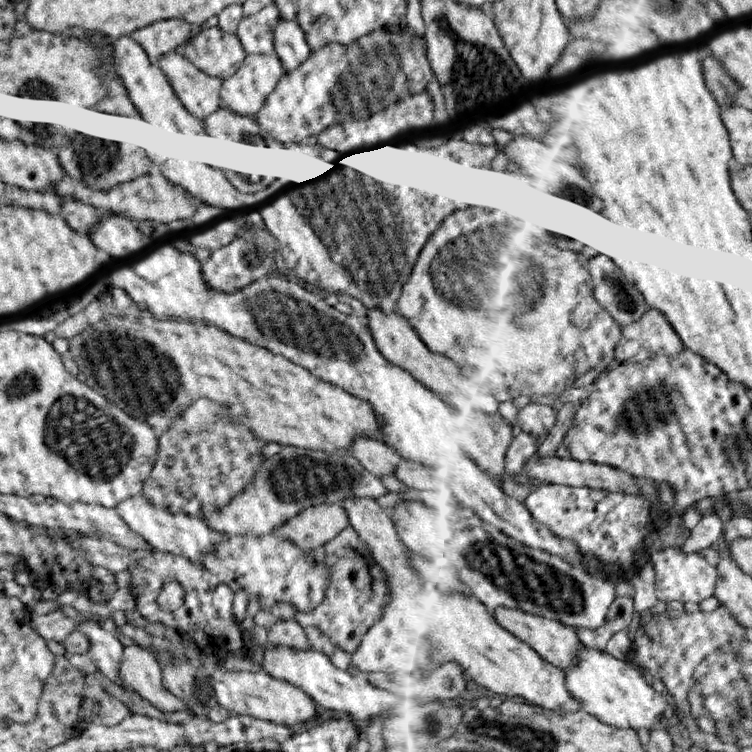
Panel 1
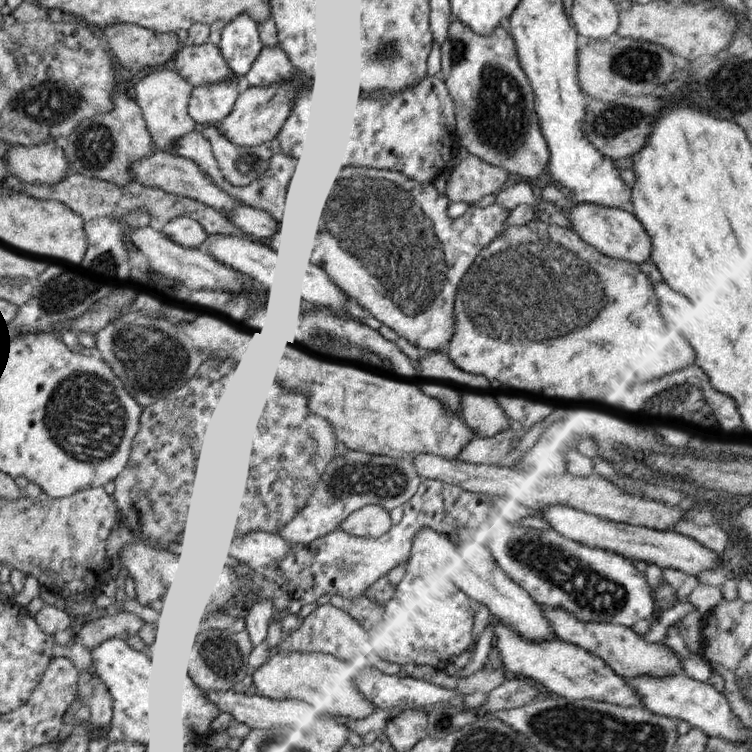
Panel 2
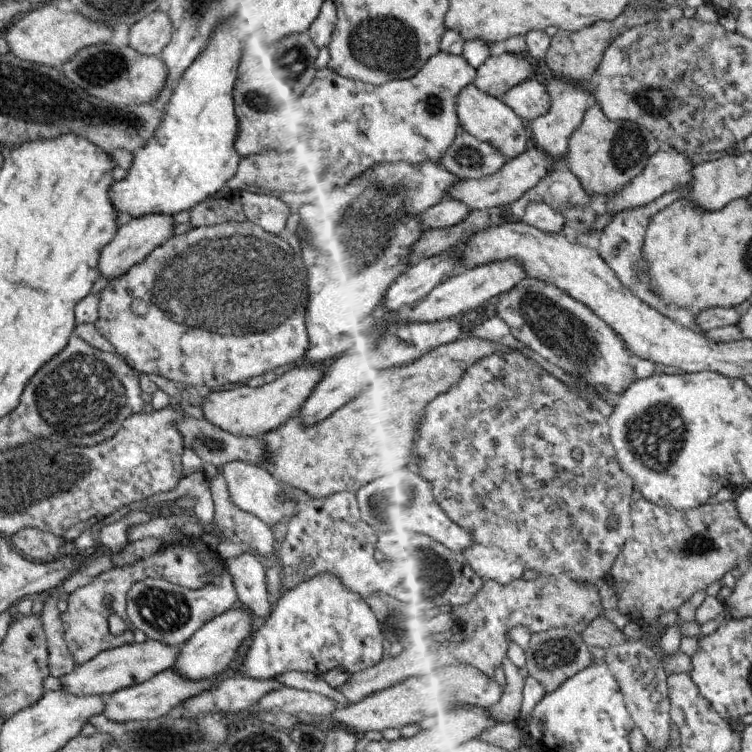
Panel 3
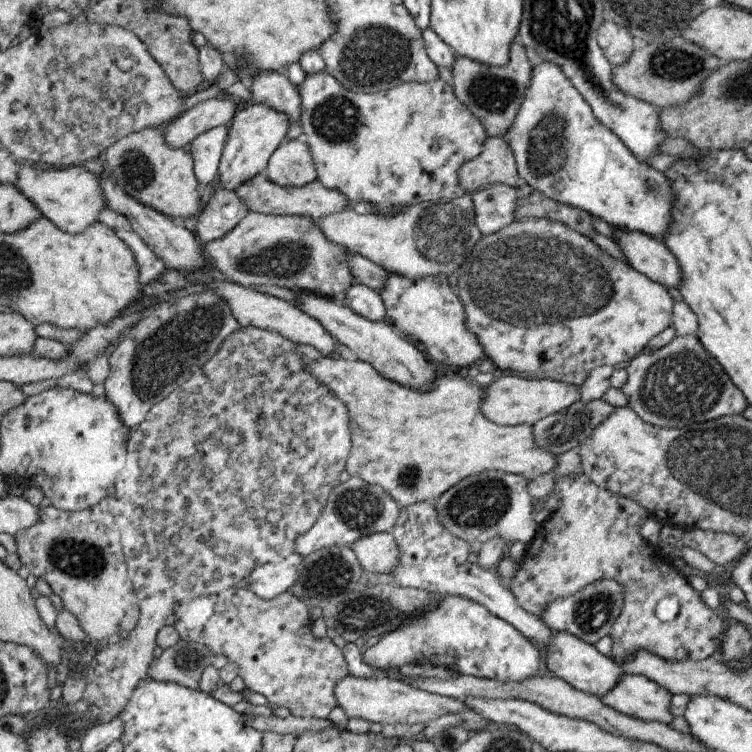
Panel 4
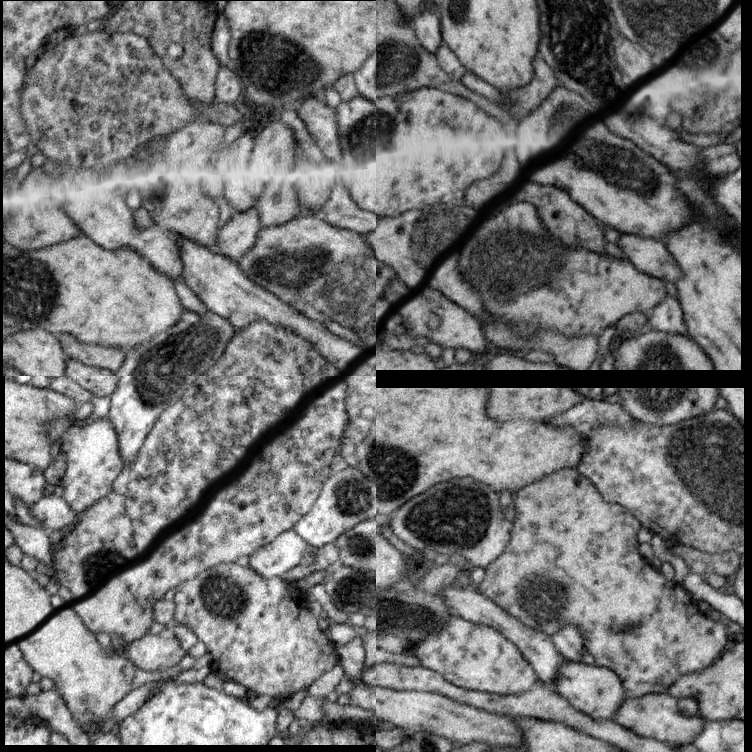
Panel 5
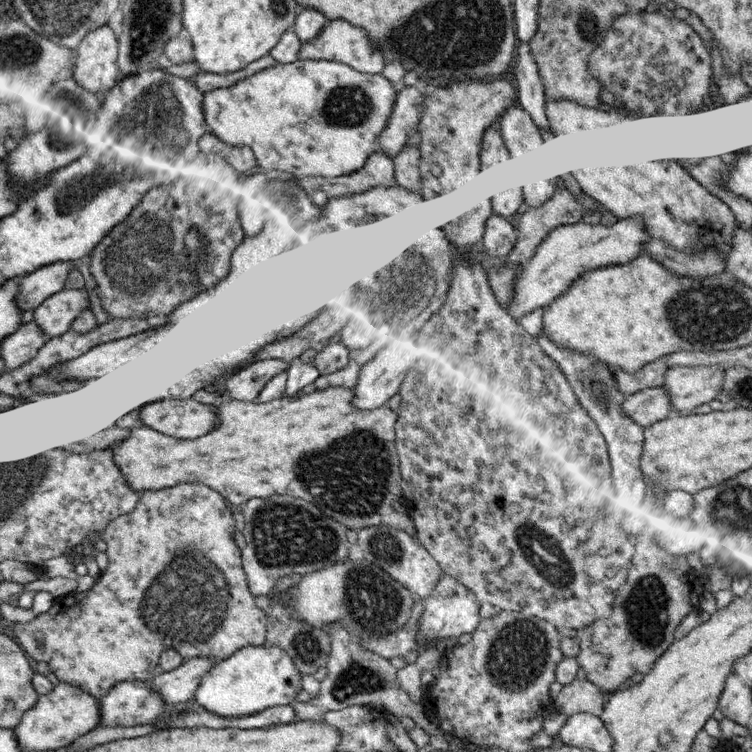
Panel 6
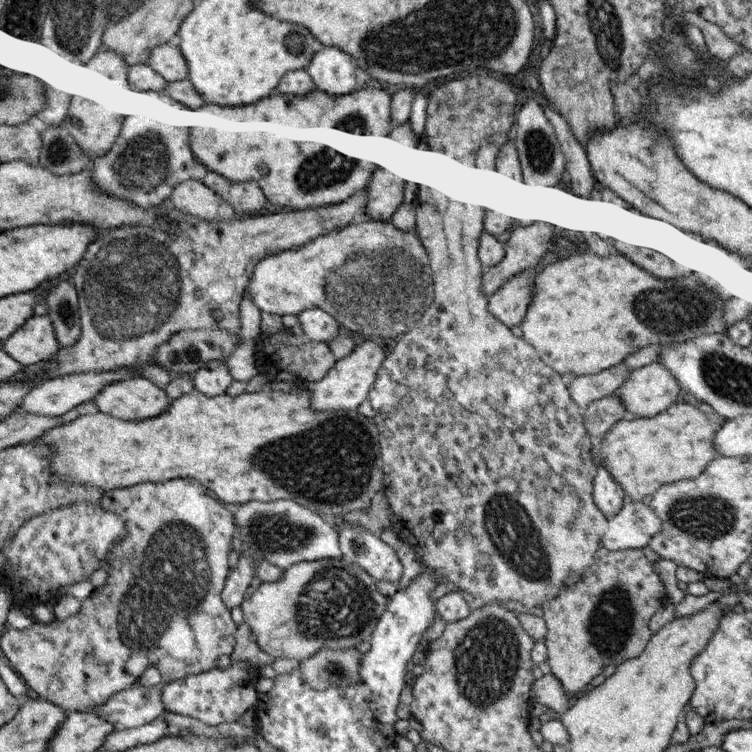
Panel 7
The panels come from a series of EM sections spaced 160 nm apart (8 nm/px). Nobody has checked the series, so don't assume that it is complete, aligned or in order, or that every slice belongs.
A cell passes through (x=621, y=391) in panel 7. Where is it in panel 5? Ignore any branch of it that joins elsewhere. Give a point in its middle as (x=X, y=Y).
(x=36, y=354)

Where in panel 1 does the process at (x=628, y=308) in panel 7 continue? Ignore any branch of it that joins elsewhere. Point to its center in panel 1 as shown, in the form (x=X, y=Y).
(x=8, y=263)

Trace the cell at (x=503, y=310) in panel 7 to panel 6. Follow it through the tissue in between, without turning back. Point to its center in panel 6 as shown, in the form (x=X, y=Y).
(x=572, y=250)

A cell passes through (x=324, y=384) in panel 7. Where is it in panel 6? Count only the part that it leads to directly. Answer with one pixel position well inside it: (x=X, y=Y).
(x=380, y=379)

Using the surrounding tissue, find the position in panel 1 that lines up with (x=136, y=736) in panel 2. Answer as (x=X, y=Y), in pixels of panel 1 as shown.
(x=144, y=750)

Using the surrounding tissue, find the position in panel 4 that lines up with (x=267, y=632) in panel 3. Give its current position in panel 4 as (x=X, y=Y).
(x=486, y=626)

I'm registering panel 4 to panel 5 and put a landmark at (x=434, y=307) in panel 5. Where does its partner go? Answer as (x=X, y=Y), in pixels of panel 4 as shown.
(x=460, y=325)

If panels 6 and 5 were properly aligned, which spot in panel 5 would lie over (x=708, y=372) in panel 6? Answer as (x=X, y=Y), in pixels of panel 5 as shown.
(x=49, y=353)

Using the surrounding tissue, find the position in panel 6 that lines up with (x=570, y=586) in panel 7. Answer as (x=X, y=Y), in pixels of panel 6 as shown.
(x=589, y=596)

